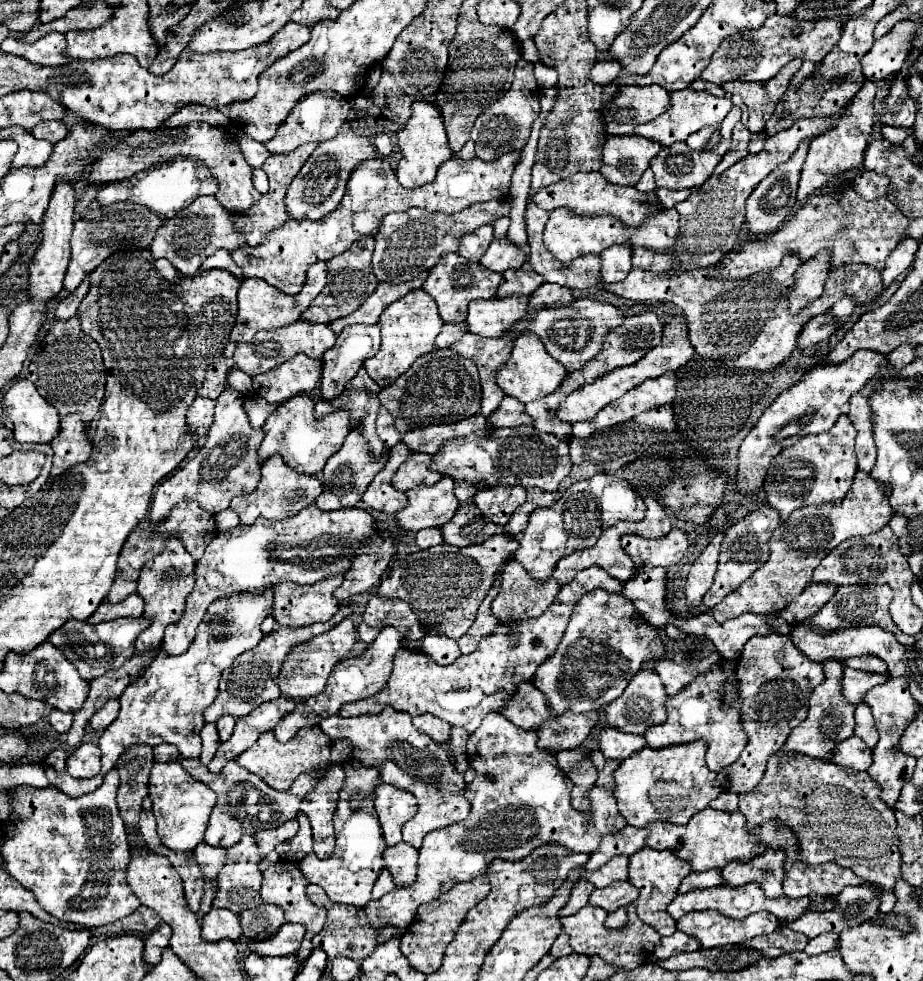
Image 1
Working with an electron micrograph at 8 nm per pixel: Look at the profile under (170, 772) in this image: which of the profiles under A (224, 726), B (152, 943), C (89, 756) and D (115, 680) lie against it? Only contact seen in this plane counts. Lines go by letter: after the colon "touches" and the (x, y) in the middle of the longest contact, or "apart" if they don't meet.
A: apart
B: apart
C: apart
D: apart

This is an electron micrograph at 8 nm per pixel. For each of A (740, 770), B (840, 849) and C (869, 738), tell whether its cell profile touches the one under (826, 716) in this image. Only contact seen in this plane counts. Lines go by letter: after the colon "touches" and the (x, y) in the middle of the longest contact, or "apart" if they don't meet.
A: touches (807, 704)
B: touches (804, 754)
C: touches (854, 719)

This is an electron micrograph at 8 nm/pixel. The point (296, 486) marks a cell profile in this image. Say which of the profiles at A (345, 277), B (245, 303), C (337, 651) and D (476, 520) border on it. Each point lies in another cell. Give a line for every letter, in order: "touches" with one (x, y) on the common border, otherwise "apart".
A: apart
B: apart
C: apart
D: apart

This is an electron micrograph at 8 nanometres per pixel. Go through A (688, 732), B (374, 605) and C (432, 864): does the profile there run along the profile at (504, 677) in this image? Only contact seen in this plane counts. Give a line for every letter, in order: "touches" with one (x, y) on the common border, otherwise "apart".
A: apart
B: touches (410, 650)
C: touches (484, 717)

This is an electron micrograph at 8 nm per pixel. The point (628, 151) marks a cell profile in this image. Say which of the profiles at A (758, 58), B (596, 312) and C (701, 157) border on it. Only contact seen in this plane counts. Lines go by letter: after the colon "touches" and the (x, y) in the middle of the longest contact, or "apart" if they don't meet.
A: apart
B: apart
C: touches (654, 156)

